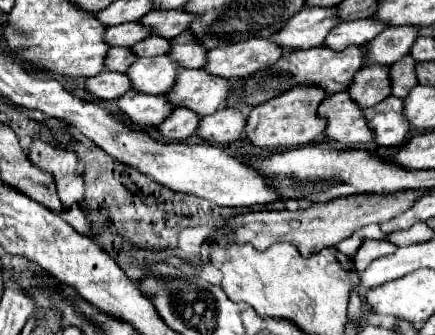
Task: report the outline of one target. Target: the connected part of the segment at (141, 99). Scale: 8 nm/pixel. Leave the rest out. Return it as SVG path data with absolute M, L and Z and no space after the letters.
M132 90L126 92L116 100L118 110L124 114L124 118L140 128L146 126L158 126L166 116L172 114L168 108L166 96L144 96L144 94L134 94Z

